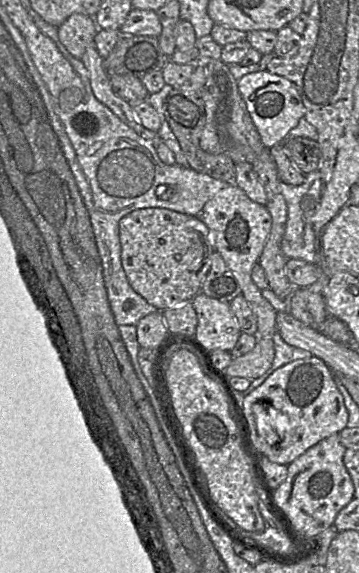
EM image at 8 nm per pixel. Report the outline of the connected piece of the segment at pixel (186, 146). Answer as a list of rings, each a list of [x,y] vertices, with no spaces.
[[[221,59],[210,60],[209,62],[206,63],[205,67],[204,65],[201,64],[200,60],[198,60],[196,63],[187,63],[187,64],[193,64],[194,71],[183,84],[177,87],[174,87],[171,90],[171,92],[167,95],[163,104],[163,114],[172,132],[177,138],[182,151],[184,152],[187,158],[189,167],[191,167],[192,169],[200,173],[207,174],[215,179],[219,179],[227,183],[234,183],[236,164],[242,163],[242,162],[253,164],[259,152],[264,148],[264,145],[247,111],[246,104],[238,90],[238,85],[237,85],[238,80],[236,80],[233,77],[233,75],[231,74],[228,68],[228,65],[224,63],[223,61],[221,61]]]

